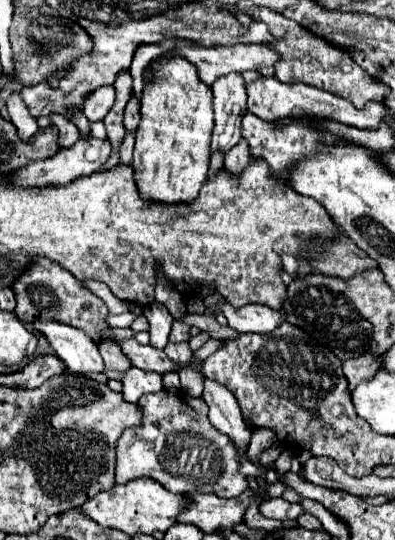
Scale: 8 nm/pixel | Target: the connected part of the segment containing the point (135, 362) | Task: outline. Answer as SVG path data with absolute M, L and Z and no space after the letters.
M134 337L128 341L118 341L118 343L120 343L122 351L130 357L132 367L140 367L140 369L148 369L148 371L156 371L156 373L164 375L170 371L178 373L180 369L192 365L192 361L186 365L176 365L176 363L172 363L172 359L168 359L164 349L156 349L152 345L140 345Z

